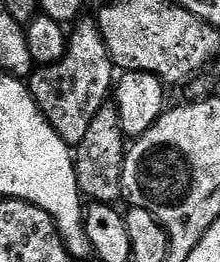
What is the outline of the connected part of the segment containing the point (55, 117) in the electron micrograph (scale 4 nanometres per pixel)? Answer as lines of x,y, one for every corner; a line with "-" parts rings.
82,16
72,26
68,38
68,49
63,59
53,65
36,68
30,74
27,84
41,113
51,123
59,137
70,147
76,147
87,135
91,120
112,94
115,85
115,66
97,22
92,16

